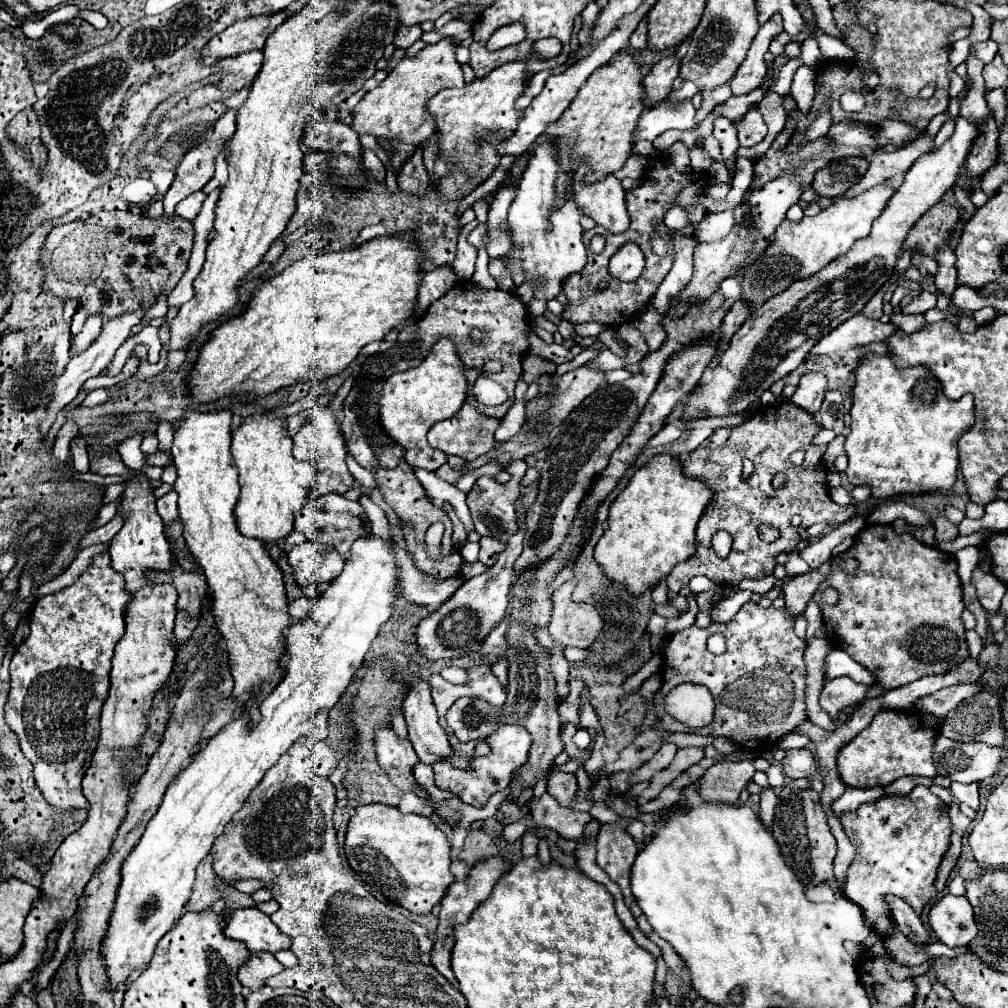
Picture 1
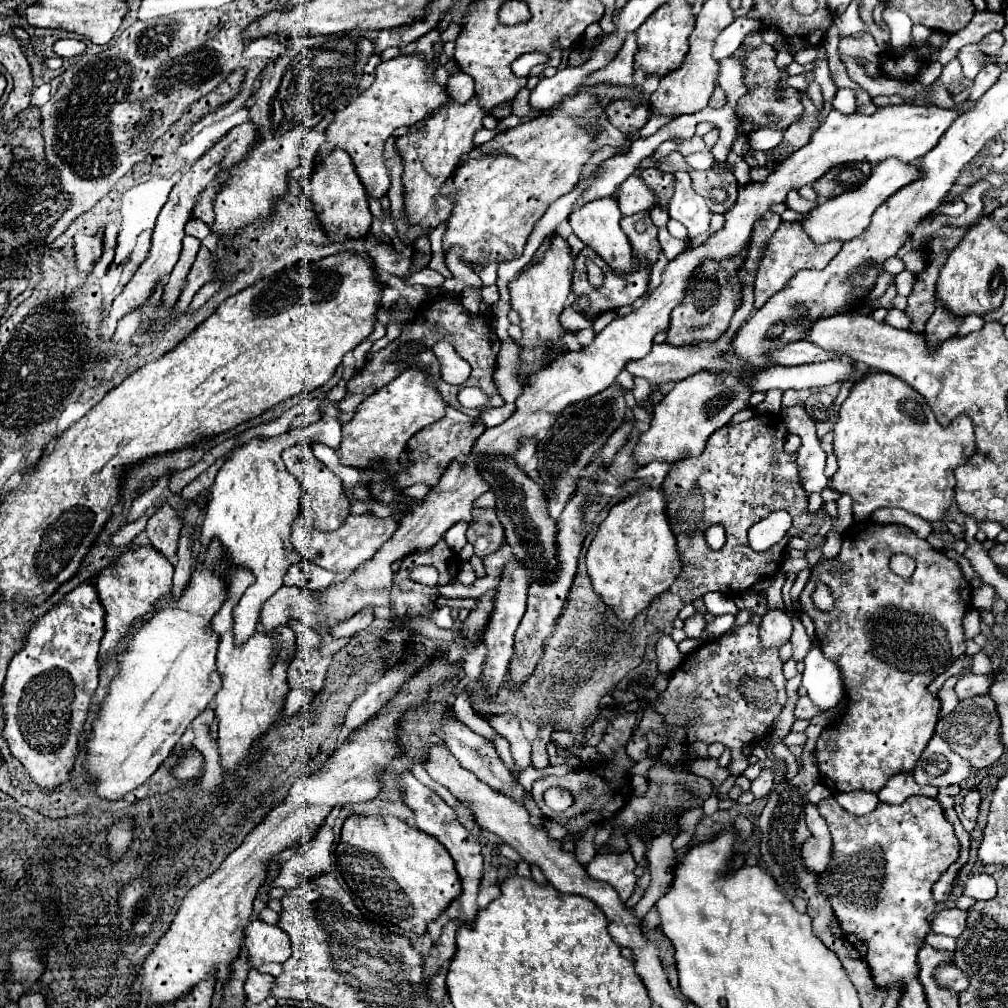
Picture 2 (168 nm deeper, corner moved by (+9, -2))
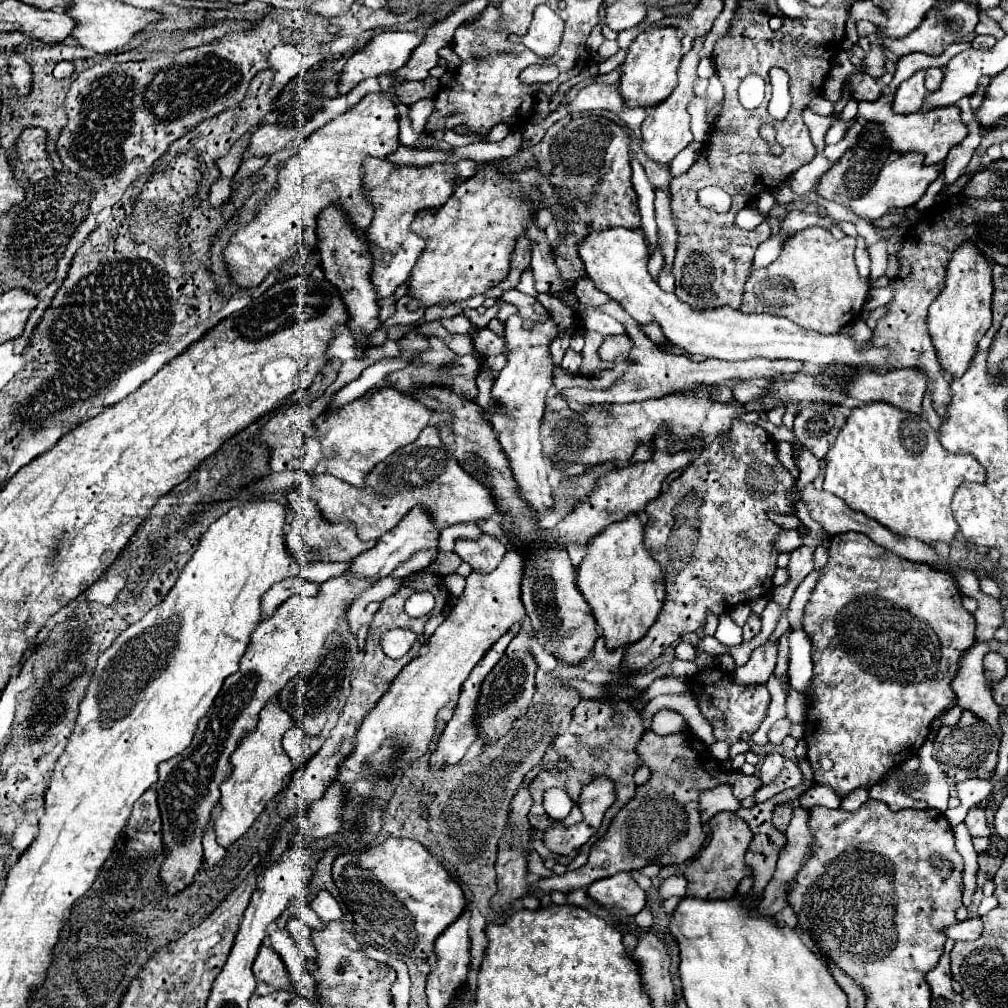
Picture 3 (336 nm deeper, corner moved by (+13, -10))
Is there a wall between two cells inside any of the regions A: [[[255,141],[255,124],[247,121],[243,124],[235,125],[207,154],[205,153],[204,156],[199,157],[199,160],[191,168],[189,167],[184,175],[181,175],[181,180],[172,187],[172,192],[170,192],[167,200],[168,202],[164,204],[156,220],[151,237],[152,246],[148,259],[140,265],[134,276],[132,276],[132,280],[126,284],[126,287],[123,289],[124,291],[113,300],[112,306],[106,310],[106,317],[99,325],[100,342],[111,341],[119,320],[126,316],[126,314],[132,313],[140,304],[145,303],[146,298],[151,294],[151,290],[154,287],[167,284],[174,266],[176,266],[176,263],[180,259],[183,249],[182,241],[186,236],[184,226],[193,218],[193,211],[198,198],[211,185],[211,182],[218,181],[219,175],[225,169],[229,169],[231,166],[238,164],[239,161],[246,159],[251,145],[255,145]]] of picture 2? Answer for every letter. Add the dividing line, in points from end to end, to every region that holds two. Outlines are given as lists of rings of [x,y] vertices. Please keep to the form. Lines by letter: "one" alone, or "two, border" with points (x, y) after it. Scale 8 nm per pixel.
A: one

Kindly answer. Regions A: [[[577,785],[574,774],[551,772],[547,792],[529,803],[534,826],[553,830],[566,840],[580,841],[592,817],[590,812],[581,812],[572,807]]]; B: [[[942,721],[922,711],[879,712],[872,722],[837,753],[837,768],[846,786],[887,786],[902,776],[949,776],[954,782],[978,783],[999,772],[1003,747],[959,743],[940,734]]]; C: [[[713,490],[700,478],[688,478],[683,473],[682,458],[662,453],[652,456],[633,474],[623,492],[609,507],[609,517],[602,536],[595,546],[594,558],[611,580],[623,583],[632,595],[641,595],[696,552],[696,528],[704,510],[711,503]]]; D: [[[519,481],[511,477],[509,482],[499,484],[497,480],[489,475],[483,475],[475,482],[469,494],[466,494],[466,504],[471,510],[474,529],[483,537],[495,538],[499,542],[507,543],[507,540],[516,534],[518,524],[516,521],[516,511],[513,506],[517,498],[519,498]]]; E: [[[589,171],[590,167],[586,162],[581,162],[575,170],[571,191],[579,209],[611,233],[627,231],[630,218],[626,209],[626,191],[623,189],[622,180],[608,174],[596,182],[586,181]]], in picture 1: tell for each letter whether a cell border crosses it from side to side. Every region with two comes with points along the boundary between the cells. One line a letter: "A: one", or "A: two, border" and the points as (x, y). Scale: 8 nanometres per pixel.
A: two, border (547, 791), (560, 805), (571, 807)
B: two, border (939, 733), (934, 738), (931, 755), (938, 774)
C: one
D: one
E: one

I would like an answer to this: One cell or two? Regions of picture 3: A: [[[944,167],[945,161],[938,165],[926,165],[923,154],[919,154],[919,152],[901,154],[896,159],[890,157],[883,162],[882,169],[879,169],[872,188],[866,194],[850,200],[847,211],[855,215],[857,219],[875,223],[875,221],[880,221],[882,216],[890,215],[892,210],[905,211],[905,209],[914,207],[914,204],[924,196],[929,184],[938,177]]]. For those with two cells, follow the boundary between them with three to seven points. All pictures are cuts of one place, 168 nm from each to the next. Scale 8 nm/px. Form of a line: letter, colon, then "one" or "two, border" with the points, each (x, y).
A: one

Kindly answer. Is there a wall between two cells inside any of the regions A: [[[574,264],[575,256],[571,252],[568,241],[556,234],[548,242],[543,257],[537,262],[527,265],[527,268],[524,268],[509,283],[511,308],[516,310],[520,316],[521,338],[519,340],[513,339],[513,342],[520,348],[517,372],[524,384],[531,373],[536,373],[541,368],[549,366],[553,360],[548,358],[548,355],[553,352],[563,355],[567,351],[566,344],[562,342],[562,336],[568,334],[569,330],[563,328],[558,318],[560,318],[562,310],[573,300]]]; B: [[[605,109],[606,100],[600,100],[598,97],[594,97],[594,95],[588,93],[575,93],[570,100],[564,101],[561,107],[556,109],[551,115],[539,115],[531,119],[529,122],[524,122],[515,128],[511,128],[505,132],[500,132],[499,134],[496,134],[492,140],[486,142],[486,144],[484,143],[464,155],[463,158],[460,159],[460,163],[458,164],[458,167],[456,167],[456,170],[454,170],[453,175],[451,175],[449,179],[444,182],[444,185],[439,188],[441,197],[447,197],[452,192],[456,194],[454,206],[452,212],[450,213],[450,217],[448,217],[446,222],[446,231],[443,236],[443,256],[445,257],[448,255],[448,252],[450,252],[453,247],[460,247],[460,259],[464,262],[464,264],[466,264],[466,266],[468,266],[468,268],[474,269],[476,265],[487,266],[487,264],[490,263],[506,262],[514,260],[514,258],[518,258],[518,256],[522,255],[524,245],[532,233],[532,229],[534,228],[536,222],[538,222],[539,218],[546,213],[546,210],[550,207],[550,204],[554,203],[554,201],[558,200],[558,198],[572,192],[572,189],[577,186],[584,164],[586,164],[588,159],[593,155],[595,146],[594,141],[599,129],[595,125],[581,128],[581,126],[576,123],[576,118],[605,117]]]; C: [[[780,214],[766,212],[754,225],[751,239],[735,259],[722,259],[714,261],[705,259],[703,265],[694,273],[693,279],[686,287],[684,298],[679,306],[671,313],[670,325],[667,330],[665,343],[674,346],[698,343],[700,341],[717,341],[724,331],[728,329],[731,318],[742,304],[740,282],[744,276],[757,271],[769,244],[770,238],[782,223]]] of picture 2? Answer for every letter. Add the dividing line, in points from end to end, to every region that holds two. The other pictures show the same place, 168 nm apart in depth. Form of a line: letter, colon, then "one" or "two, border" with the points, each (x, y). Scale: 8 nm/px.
A: one
B: one
C: two, border (750, 242), (746, 259), (738, 273), (740, 281)

